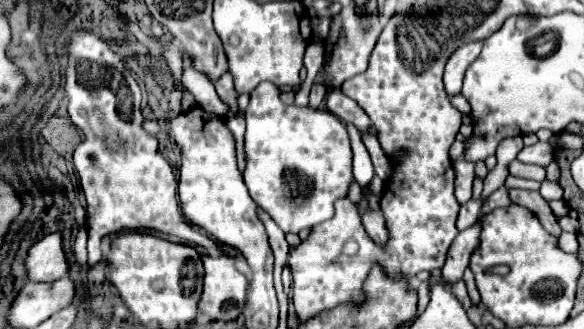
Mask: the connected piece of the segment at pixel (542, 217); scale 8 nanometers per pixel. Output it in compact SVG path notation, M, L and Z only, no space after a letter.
M510 189L510 199L512 199L512 203L530 209L530 211L538 217L538 221L542 223L542 227L544 227L548 233L552 233L554 237L560 237L562 231L560 231L560 227L558 227L558 223L556 223L556 217L554 217L552 209L548 207L548 203L540 197L538 191Z

